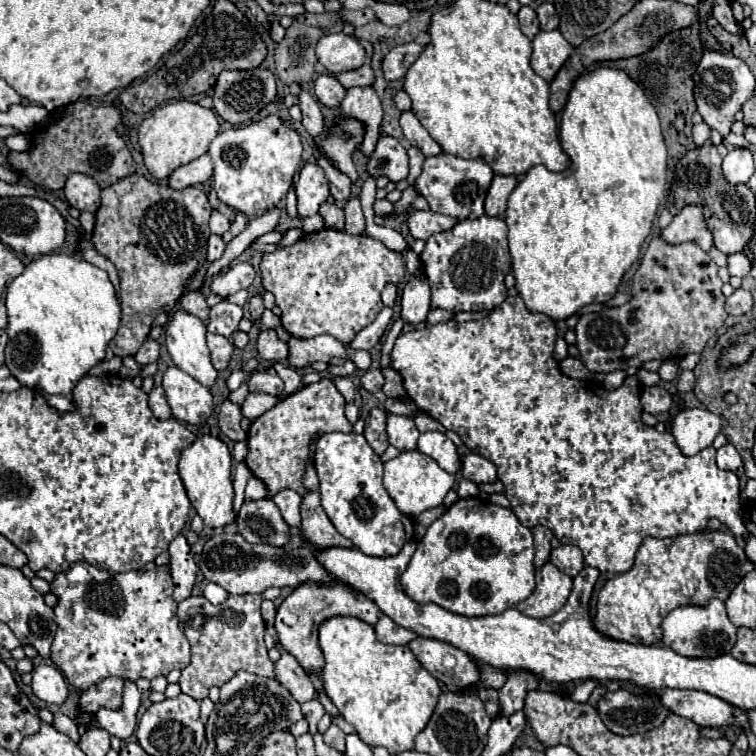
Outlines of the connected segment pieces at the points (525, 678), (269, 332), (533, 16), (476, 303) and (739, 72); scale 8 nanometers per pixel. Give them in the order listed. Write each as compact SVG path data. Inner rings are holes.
M513 671L507 683L499 689L501 715L513 715L515 711L521 711L525 705L525 693L537 687L539 687L539 677L533 677L533 673Z
M265 329L265 331L259 331L259 337L257 337L257 353L263 361L283 361L287 359L287 343L281 343L277 339L277 333L273 329Z
M521 7L517 17L519 17L519 23L521 23L521 31L529 39L533 39L539 33L539 21L537 21L537 13L533 11L533 7Z
M483 215L473 221L459 221L449 231L431 235L421 253L423 269L431 285L433 307L449 311L495 309L505 301L505 275L511 271L507 247L507 225L501 217Z
M705 51L697 71L693 75L693 83L695 83L695 103L697 103L697 111L701 113L703 121L711 127L717 129L723 137L731 131L731 123L737 111L741 111L743 103L753 97L753 89L755 89L755 77L749 71L749 67L739 59L733 57L731 53L719 53L719 51Z

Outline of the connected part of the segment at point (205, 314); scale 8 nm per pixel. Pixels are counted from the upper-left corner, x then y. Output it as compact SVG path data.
M199 289L185 291L181 295L181 299L179 299L179 305L181 305L181 309L197 315L203 323L207 323L207 319L209 319L209 305L205 303L205 297L203 297L203 293Z

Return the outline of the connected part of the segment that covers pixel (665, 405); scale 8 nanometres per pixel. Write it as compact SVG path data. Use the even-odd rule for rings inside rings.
M659 385L643 387L641 405L643 405L643 411L645 413L659 415L659 413L669 411L669 407L671 407L671 395L663 387L659 387Z

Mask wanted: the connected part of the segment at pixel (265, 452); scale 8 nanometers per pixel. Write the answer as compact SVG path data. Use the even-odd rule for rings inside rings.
M323 377L319 383L305 385L297 393L281 399L273 409L263 413L251 423L247 431L247 467L251 473L261 479L267 487L267 499L271 499L279 489L293 489L299 495L305 495L307 489L301 485L301 475L305 473L309 461L309 441L315 433L325 435L331 431L349 433L353 427L343 415L345 397L337 391L333 379Z

